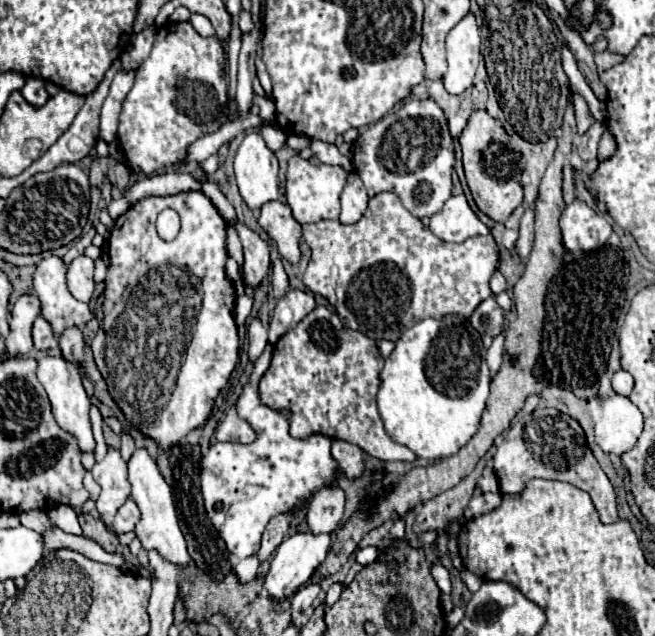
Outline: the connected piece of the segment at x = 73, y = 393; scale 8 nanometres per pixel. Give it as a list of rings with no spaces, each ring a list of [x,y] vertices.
[[[46,355],[44,359],[38,361],[38,381],[44,385],[44,389],[48,393],[48,399],[52,403],[52,413],[54,413],[58,425],[78,439],[78,445],[82,451],[94,451],[96,443],[92,437],[92,427],[90,427],[90,417],[88,417],[90,401],[88,401],[86,391],[82,387],[80,373],[78,373],[76,365],[62,359],[62,357]]]

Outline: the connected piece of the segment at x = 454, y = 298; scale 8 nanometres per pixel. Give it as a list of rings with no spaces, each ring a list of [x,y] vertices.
[[[384,191],[384,193],[376,193],[374,197],[370,197],[368,201],[368,209],[364,213],[364,217],[358,221],[358,223],[352,223],[352,225],[342,225],[340,221],[318,221],[318,223],[304,223],[302,225],[302,237],[306,239],[306,243],[310,245],[312,249],[312,259],[308,263],[308,269],[306,269],[306,275],[304,275],[304,283],[306,287],[312,291],[312,293],[320,293],[324,295],[336,309],[338,317],[342,317],[342,323],[354,331],[360,331],[360,333],[366,333],[370,339],[376,339],[376,341],[382,341],[382,339],[390,339],[390,341],[396,341],[408,327],[412,327],[414,323],[426,319],[426,317],[442,317],[442,313],[462,313],[464,317],[470,317],[470,313],[474,311],[474,307],[484,301],[486,297],[492,295],[490,291],[490,277],[492,273],[498,269],[500,265],[500,251],[498,251],[498,245],[494,243],[492,235],[476,235],[476,237],[470,237],[466,239],[464,243],[446,243],[442,239],[438,239],[428,225],[424,225],[418,217],[414,217],[398,199],[396,193],[390,193],[390,191]]]

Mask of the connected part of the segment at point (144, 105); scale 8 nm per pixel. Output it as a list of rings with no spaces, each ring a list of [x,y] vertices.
[[[164,23],[156,31],[154,47],[150,57],[136,73],[134,87],[128,91],[118,125],[118,143],[126,161],[136,173],[152,173],[166,165],[178,163],[186,155],[186,147],[206,133],[214,133],[226,119],[224,107],[228,101],[226,79],[224,79],[226,55],[218,37],[200,37],[194,27],[186,23]]]

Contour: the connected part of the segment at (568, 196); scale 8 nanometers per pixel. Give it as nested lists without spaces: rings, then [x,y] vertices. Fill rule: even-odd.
[[[566,161],[564,163],[564,183],[562,183],[562,193],[564,193],[564,201],[570,203],[574,201],[574,171],[572,171],[572,165]]]

